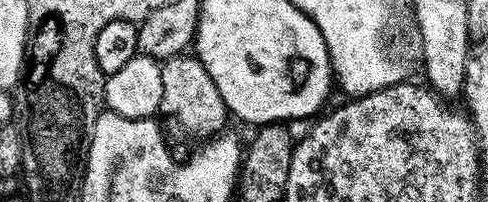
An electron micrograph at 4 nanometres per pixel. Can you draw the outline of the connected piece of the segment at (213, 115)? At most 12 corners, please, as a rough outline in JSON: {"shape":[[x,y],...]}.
{"shape":[[193,53],[161,63],[161,113],[190,134],[221,133],[228,111]]}

